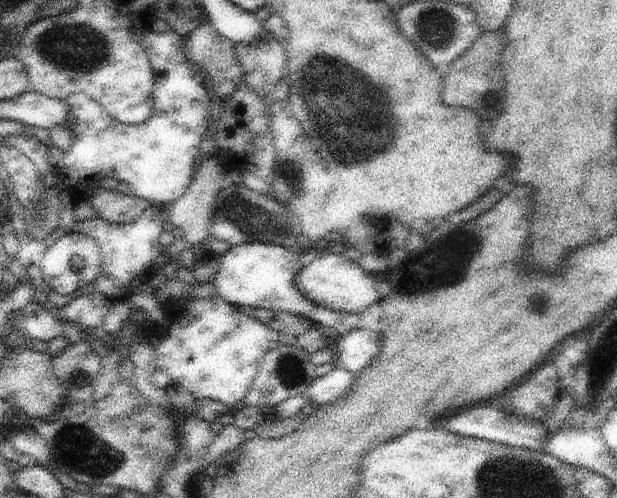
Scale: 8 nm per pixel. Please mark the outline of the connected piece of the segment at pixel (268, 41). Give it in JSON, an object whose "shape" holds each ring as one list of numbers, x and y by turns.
{"shape":[[267,33,256,44,236,44,236,54,248,88,269,101,276,84,287,76,289,62,285,43]]}

